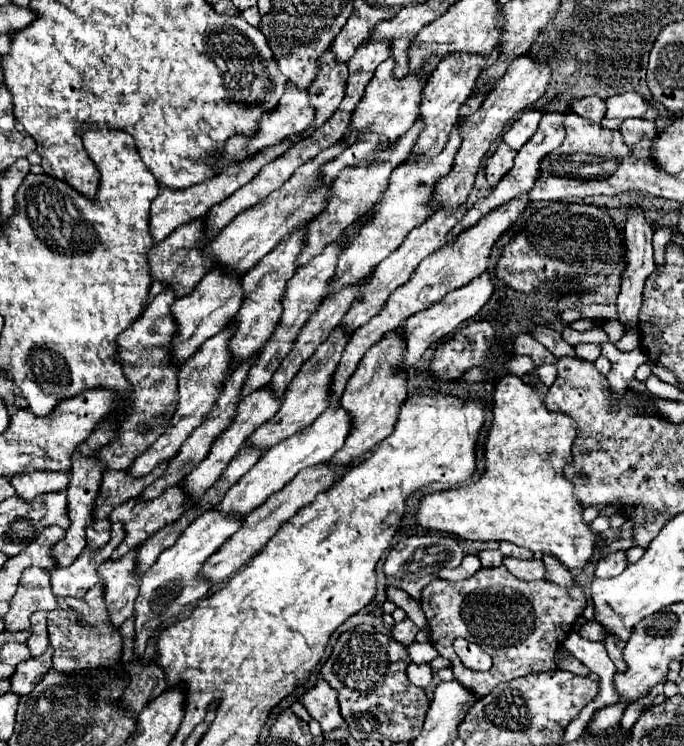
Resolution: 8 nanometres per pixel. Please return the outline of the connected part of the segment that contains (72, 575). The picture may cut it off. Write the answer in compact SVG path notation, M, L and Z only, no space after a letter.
M112 524L110 530L110 542L98 550L98 552L82 552L78 560L66 568L54 568L50 572L50 582L52 582L52 592L56 596L84 596L88 588L98 584L98 572L96 568L110 558L114 548L124 540L124 528L122 524Z

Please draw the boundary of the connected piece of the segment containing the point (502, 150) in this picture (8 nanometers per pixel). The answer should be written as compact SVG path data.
M500 142L498 148L492 154L488 154L488 158L486 158L486 170L484 172L486 172L486 180L488 180L488 184L492 188L512 168L514 156L516 156L516 152L512 148L506 148L504 142Z

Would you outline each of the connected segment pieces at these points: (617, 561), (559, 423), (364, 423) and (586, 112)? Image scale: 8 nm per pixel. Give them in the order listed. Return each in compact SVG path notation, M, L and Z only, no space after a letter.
M622 552L610 554L606 558L602 558L596 566L596 578L612 578L622 574L622 570L626 568L626 556Z
M504 376L494 386L492 396L492 426L488 428L484 442L486 468L482 476L462 488L444 492L432 492L420 498L416 522L434 532L454 534L474 542L514 542L530 552L552 554L570 570L582 570L592 556L592 548L600 534L594 534L586 522L582 522L582 504L574 498L570 482L562 476L562 468L570 462L570 446L576 438L574 422L564 414L548 412L542 400L542 390L524 384L516 376Z
M396 328L394 332L388 332L376 346L372 346L360 360L340 398L342 408L352 418L352 430L344 442L344 448L338 450L328 462L330 468L350 468L354 460L360 460L394 430L400 406L406 400L406 370L398 370L402 366L402 354L404 342L400 328Z
M586 96L586 98L580 98L580 100L572 100L572 110L598 124L604 118L604 100L596 98L596 96Z

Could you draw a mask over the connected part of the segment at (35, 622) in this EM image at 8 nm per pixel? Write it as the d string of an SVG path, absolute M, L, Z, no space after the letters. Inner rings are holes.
M34 612L30 616L30 630L32 630L32 636L28 638L26 646L30 650L30 656L40 656L42 652L46 652L48 648L48 632L46 632L46 612Z

